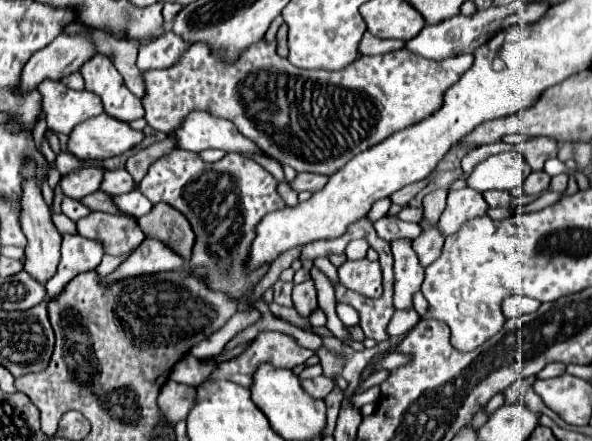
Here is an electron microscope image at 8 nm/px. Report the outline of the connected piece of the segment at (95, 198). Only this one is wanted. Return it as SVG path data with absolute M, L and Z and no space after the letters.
M96 191L96 193L90 193L88 197L82 199L82 203L86 207L90 207L92 211L104 211L104 213L116 213L116 215L126 215L126 217L132 217L124 211L118 209L118 205L114 203L114 197L108 195L108 193L102 193L102 191Z

